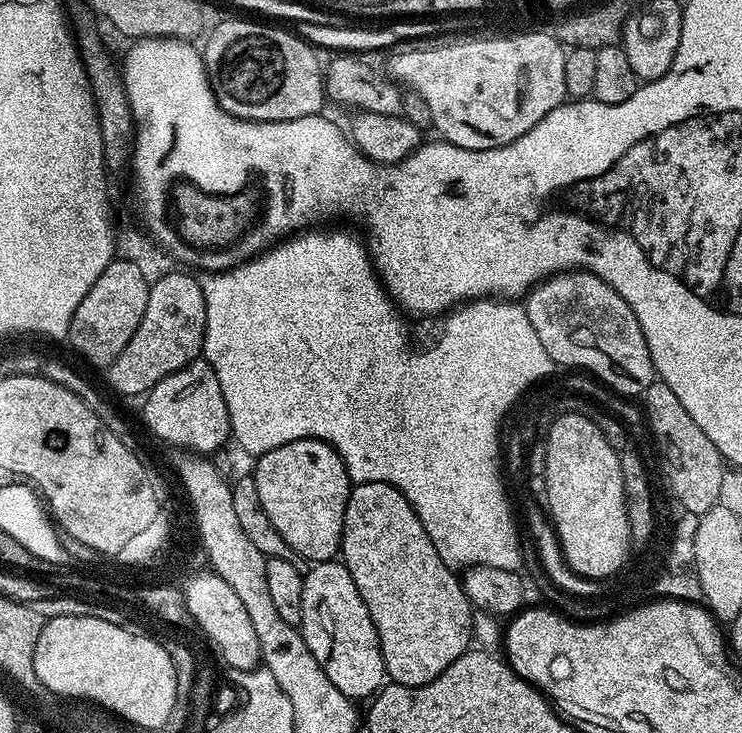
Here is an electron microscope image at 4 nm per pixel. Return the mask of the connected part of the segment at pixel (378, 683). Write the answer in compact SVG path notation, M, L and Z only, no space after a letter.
M316 562L304 572L302 614L298 627L306 646L310 646L310 654L314 654L326 678L330 678L342 694L360 702L363 696L371 698L380 691L386 673L378 634L370 610L366 610L366 602L362 602L362 594L358 594L358 586L354 586L354 578L350 578L342 562Z

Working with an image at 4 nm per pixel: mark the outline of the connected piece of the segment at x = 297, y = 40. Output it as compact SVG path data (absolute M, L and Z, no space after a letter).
M224 20L221 24L216 24L212 28L212 33L208 36L208 41L202 47L204 58L204 69L208 71L208 81L212 87L212 92L219 102L220 108L229 112L231 116L236 116L240 120L261 120L262 122L282 122L283 120L293 120L294 118L306 118L307 116L319 116L325 111L324 102L326 103L325 81L322 79L322 64L316 57L317 49L303 40L295 31L287 32L284 28L271 28L268 24L255 24L252 20Z

